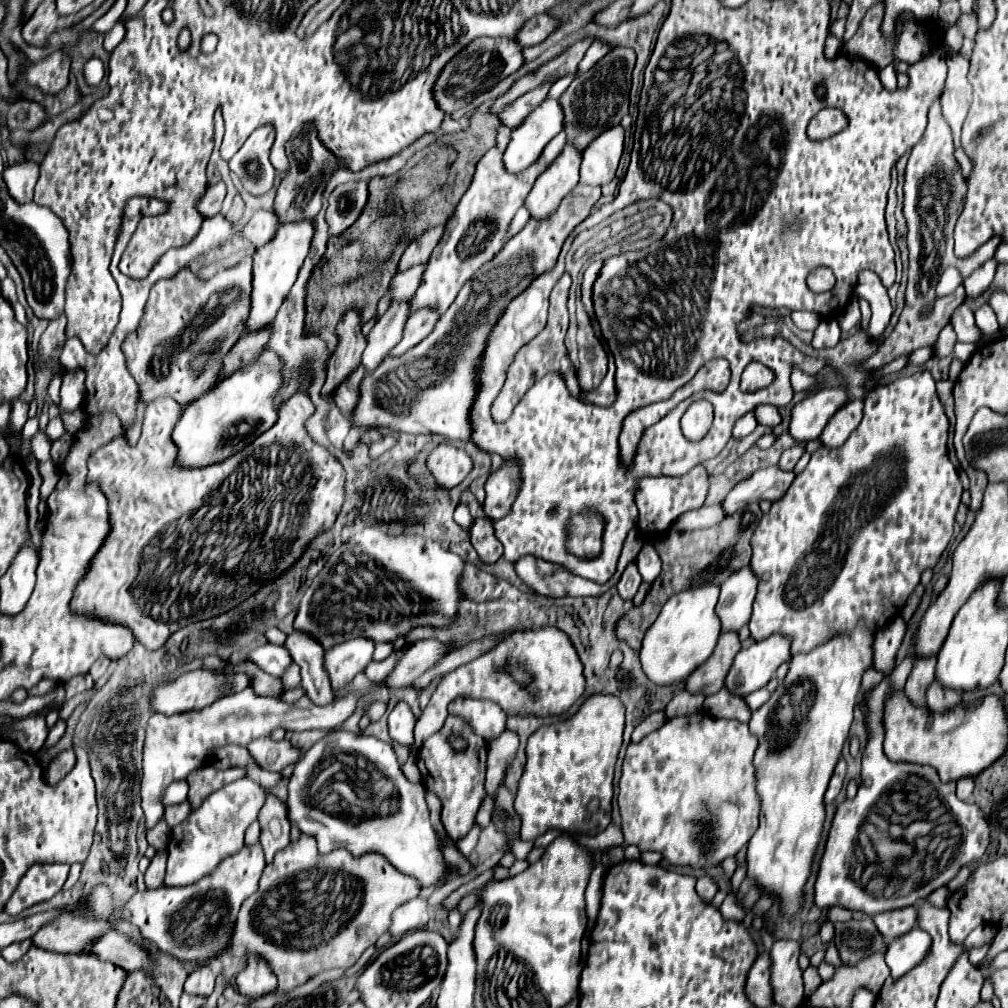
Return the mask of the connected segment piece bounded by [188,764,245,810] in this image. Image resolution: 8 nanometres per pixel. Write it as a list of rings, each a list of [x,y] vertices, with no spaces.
[[[206,764],[200,770],[192,772],[190,774],[190,798],[188,798],[192,810],[198,808],[200,802],[208,798],[212,792],[216,792],[218,788],[243,777],[245,777],[245,771],[241,768],[218,770],[212,764]]]

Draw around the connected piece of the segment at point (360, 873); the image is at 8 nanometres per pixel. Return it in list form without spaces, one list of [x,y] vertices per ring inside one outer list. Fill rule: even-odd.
[[[300,834],[296,842],[290,842],[284,850],[280,850],[272,864],[266,866],[260,888],[250,898],[244,900],[234,930],[230,934],[228,946],[216,954],[208,964],[220,964],[222,976],[230,982],[248,966],[248,954],[264,958],[272,972],[278,976],[278,986],[282,994],[306,984],[310,978],[324,970],[350,968],[368,946],[374,946],[376,940],[390,928],[392,912],[404,902],[416,898],[420,892],[420,884],[414,878],[400,874],[384,856],[368,852],[362,856],[352,856],[346,848],[332,850],[328,854],[320,854],[316,846],[316,838],[308,834]],[[334,912],[334,930],[302,930],[306,926],[328,926],[332,924]]]

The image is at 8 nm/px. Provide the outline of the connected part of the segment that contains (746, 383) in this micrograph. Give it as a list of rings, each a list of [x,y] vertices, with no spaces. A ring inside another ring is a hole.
[[[752,362],[746,366],[746,370],[742,372],[740,380],[740,389],[742,391],[756,391],[758,388],[768,386],[774,380],[774,372],[758,362]]]

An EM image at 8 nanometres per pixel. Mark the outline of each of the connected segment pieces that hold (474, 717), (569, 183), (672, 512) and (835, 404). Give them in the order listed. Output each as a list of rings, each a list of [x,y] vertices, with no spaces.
[[[456,698],[454,702],[450,702],[448,712],[468,722],[474,734],[482,736],[486,742],[492,742],[494,738],[498,738],[506,728],[504,710],[490,700]]]
[[[566,144],[564,154],[556,158],[556,162],[552,162],[544,174],[540,174],[524,202],[532,220],[540,222],[556,212],[564,196],[578,184],[578,168],[580,152],[574,146]]]
[[[696,466],[686,476],[660,476],[660,478],[642,478],[636,488],[636,506],[640,510],[638,530],[644,536],[656,536],[656,532],[666,532],[670,524],[684,514],[686,510],[700,508],[708,494],[708,478],[704,466]]]
[[[842,386],[824,388],[816,394],[806,396],[792,408],[792,420],[788,426],[788,434],[796,442],[808,442],[820,436],[830,416],[848,400]]]

